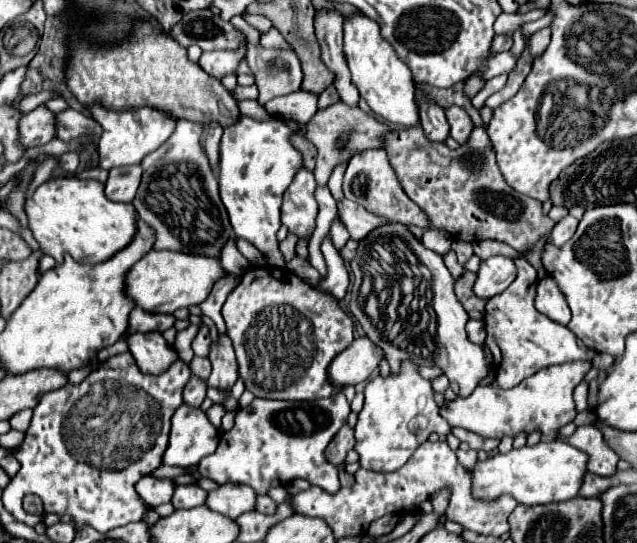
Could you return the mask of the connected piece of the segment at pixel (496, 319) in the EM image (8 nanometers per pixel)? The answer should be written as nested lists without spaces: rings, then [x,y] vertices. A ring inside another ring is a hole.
[[[523,255],[515,259],[517,279],[499,295],[491,297],[485,307],[485,327],[487,327],[487,345],[495,359],[497,369],[497,385],[499,387],[515,387],[523,379],[531,377],[539,369],[549,365],[563,365],[569,361],[593,361],[597,351],[583,345],[565,325],[551,321],[547,315],[539,313],[533,305],[535,287],[537,287],[537,271],[533,265],[525,261]]]

